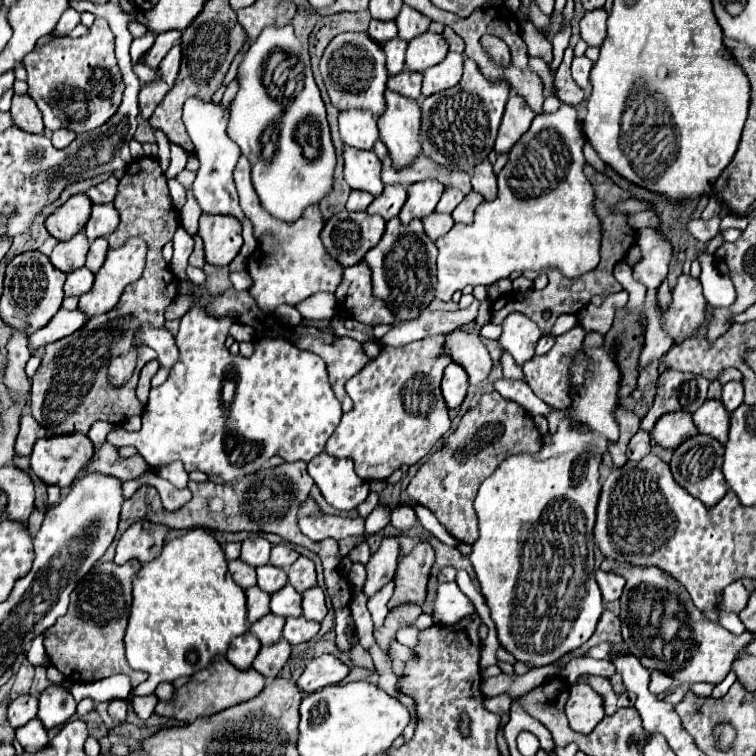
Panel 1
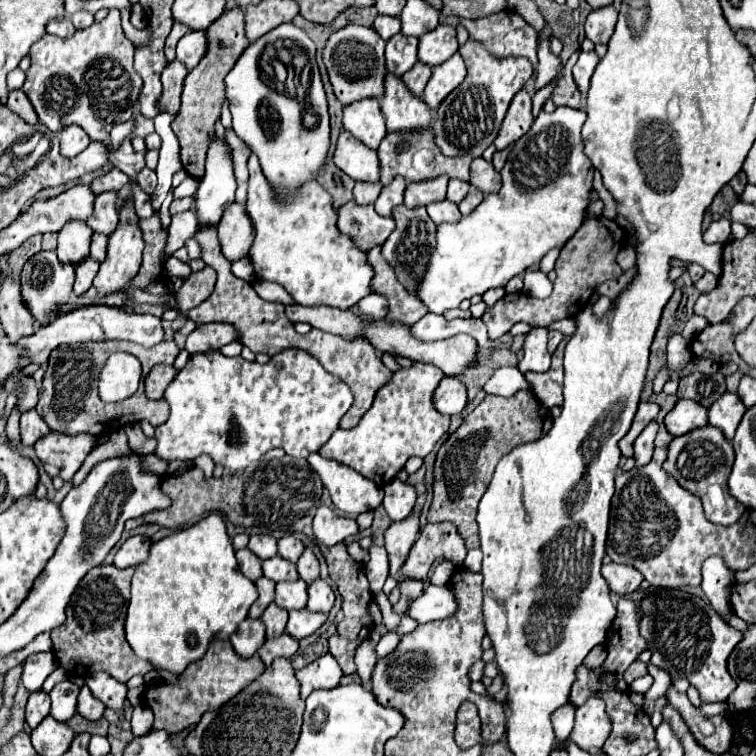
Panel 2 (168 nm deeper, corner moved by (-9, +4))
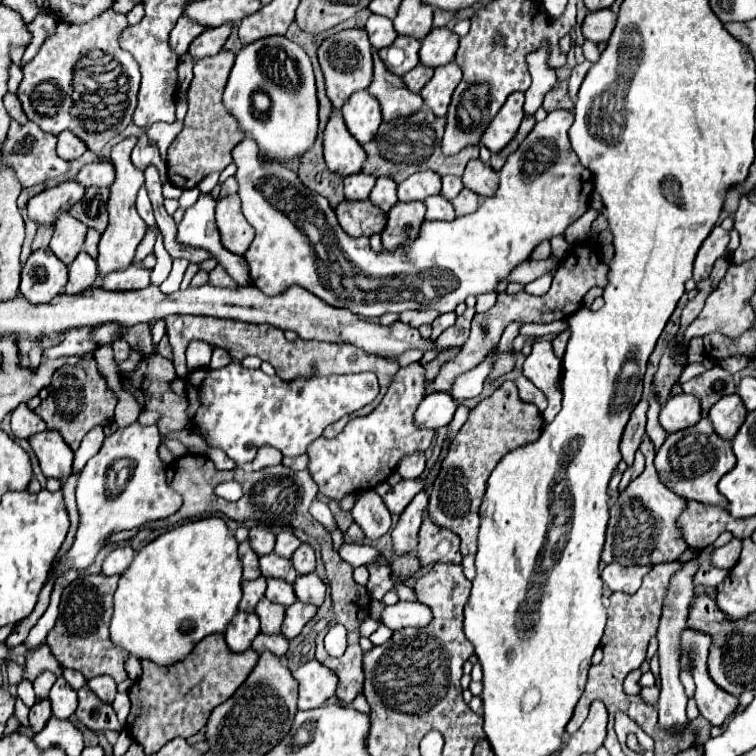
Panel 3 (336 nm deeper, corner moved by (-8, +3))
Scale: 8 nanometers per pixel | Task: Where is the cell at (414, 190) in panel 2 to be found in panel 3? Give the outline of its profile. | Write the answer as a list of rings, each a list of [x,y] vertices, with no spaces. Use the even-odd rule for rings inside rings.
[[[423,171],[407,177],[403,183],[397,187],[399,201],[409,203],[409,201],[425,201],[431,195],[441,193],[441,177],[435,175],[433,171]]]

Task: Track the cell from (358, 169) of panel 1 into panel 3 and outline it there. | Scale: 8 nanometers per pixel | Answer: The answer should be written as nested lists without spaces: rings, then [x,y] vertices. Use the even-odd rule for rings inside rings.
[[[333,109],[329,117],[323,149],[325,149],[325,163],[329,171],[343,175],[343,177],[363,171],[363,163],[367,159],[365,149],[349,133],[341,117],[341,111],[337,109]]]

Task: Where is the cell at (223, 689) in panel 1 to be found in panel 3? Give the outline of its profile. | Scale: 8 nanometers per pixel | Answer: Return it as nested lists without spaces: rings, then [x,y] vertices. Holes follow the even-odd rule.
[[[207,635],[199,641],[191,655],[173,667],[159,667],[143,659],[143,675],[129,689],[131,713],[127,717],[127,731],[145,747],[147,753],[159,751],[163,743],[175,737],[191,737],[205,727],[211,711],[225,703],[237,687],[253,671],[259,655],[253,649],[233,653],[223,635]]]

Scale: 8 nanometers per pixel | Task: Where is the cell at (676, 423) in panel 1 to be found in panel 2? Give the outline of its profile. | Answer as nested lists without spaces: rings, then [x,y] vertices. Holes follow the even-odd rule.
[[[678,400],[678,404],[666,414],[664,424],[672,436],[682,436],[694,428],[708,424],[708,410],[692,400]]]

